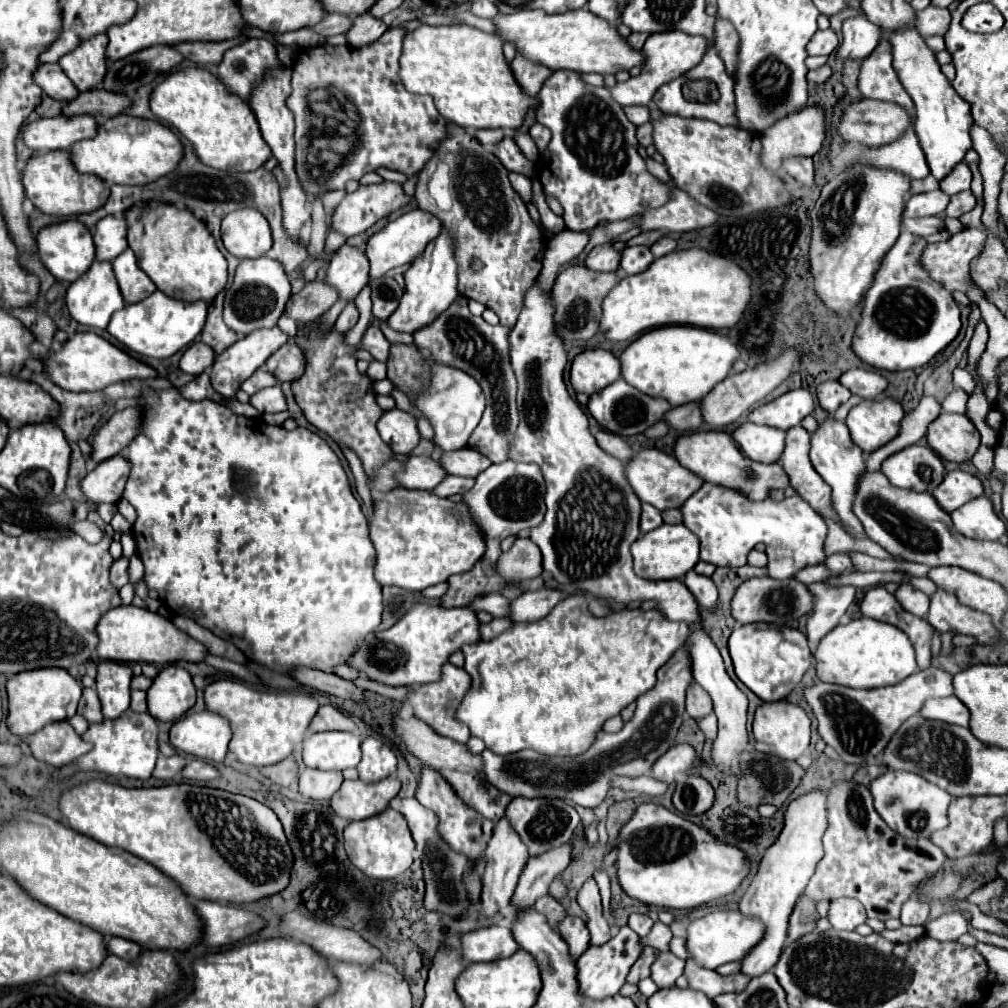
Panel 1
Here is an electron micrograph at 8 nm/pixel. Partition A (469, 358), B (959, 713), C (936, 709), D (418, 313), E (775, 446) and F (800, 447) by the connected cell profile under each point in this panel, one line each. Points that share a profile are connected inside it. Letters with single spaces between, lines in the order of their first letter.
A
B C
D
E
F

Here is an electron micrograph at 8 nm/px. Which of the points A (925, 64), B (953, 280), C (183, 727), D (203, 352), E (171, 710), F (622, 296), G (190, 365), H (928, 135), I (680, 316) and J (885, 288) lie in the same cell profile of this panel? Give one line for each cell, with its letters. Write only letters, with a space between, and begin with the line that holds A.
A H
B
C
D G
E
F I
J

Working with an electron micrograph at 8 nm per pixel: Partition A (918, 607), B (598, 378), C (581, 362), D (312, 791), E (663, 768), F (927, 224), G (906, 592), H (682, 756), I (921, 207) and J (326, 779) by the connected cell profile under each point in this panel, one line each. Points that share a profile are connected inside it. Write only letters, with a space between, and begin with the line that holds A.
A G
B C
D J
E H
F
I

